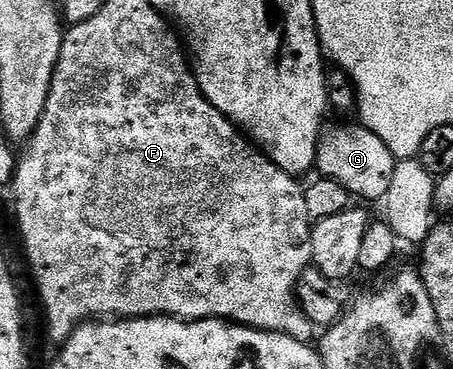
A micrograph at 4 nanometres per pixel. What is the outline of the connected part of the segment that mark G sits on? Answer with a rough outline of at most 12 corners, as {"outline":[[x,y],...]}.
{"outline":[[369,133],[328,134],[315,168],[353,198],[387,195],[396,158]]}

